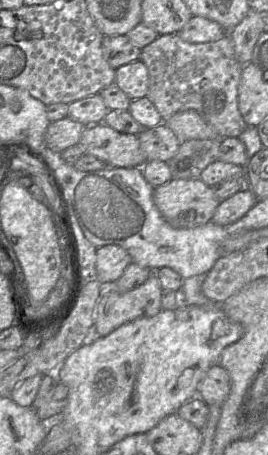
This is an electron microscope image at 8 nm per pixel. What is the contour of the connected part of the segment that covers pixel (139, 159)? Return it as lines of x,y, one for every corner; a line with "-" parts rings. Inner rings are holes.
104,123
86,126
79,144
111,167
143,167
148,161
138,135
118,132

